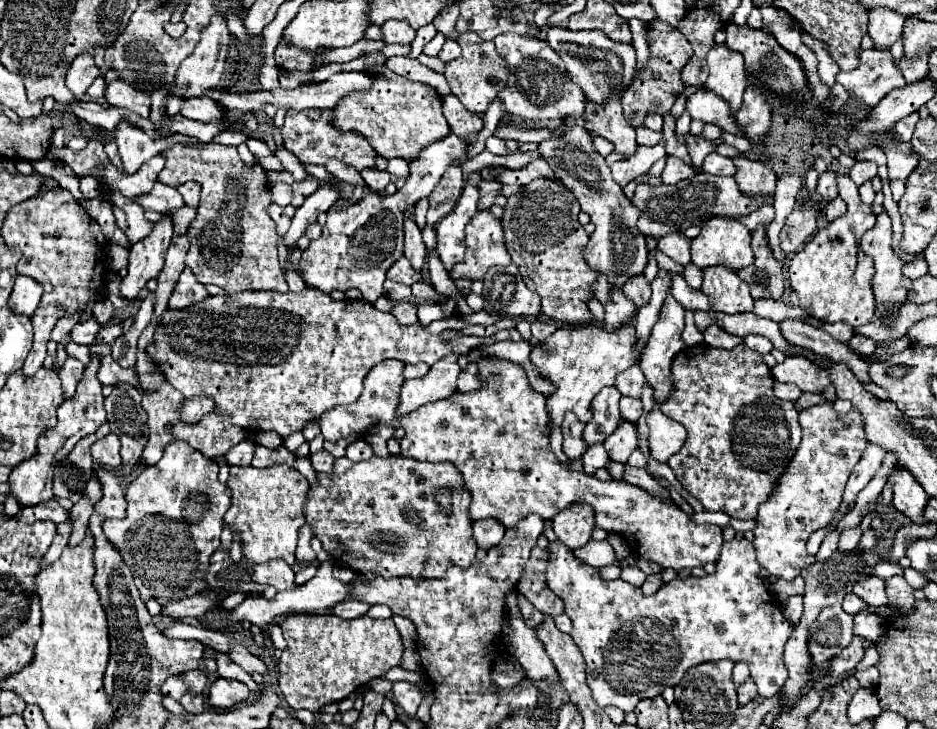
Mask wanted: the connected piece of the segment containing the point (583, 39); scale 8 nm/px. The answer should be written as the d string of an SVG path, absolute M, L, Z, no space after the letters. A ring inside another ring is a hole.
M555 25L549 27L547 31L547 43L565 61L571 81L583 89L587 101L591 103L603 105L613 95L621 97L635 77L635 65L637 65L635 47L615 43L609 37L605 37L601 31L569 31L563 25Z

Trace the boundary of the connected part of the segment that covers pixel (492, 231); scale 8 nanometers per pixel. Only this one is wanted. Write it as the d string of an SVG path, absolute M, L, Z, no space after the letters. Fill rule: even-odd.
M477 211L467 223L465 259L449 271L453 281L483 279L493 265L509 265L511 255L505 249L503 225L491 211Z

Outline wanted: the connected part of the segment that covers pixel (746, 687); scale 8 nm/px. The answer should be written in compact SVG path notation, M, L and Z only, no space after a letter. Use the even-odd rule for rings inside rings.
M747 679L747 681L737 689L737 693L739 693L739 705L747 705L747 703L751 703L751 701L757 697L757 687L753 687L753 681Z

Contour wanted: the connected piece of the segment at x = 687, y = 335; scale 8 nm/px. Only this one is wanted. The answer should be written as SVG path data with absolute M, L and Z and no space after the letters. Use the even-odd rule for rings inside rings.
M692 310L685 311L685 327L682 332L682 339L687 347L703 343L704 337L694 323L694 312Z

